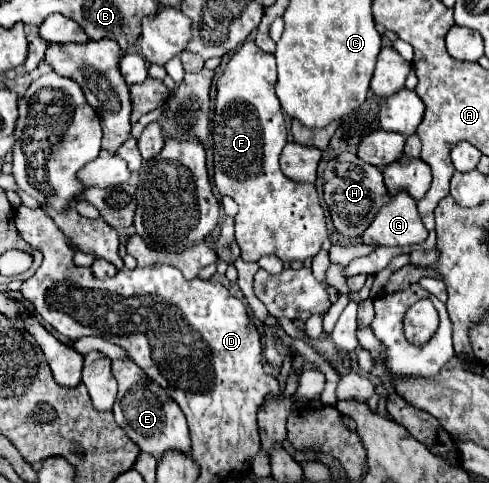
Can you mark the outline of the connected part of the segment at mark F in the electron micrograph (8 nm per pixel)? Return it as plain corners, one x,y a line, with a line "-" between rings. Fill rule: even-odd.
253,40
245,42
243,46
239,46
235,50
235,54
229,58
229,62
225,64
219,80
217,80
217,106
215,106
215,126
213,126
213,172
215,172
215,186
221,194
227,194
231,196
237,204
239,204
239,212
235,216
235,238
237,238
237,244
241,248
241,254
243,254
243,242
245,242
245,232
251,232
249,234
249,242
259,242
259,238
269,238
271,240
271,234
283,234
283,244
285,248
313,248
313,254
309,256
315,256
319,250
321,250
321,244
323,240
329,236
327,232
327,226
325,226
325,216
323,216
323,208
319,204
319,196
317,196
317,190
315,190
315,184
297,184
295,180
287,178
281,170
279,170
279,154
281,154
281,148
287,144
287,128
285,128
285,118
283,118
283,110
281,110
281,104
279,104
279,98
275,96
275,84
277,84
277,70
275,70
275,56
273,54
267,54
263,52

